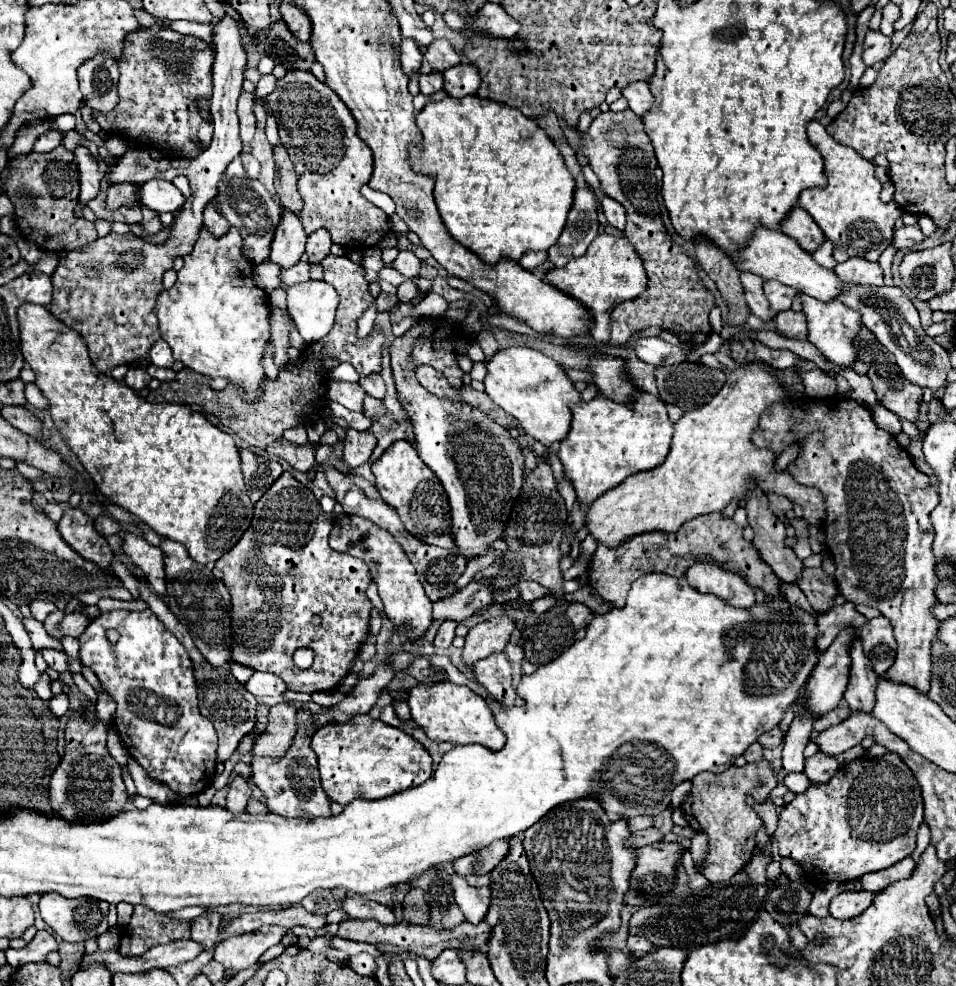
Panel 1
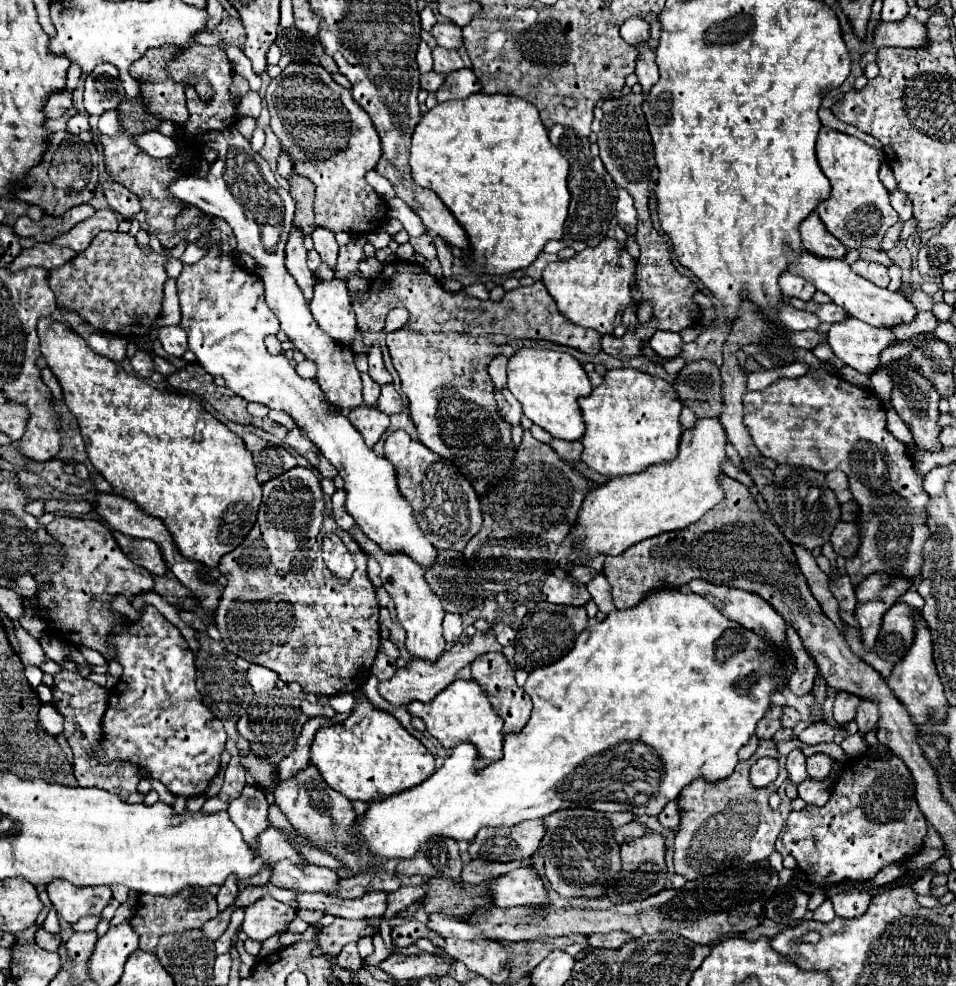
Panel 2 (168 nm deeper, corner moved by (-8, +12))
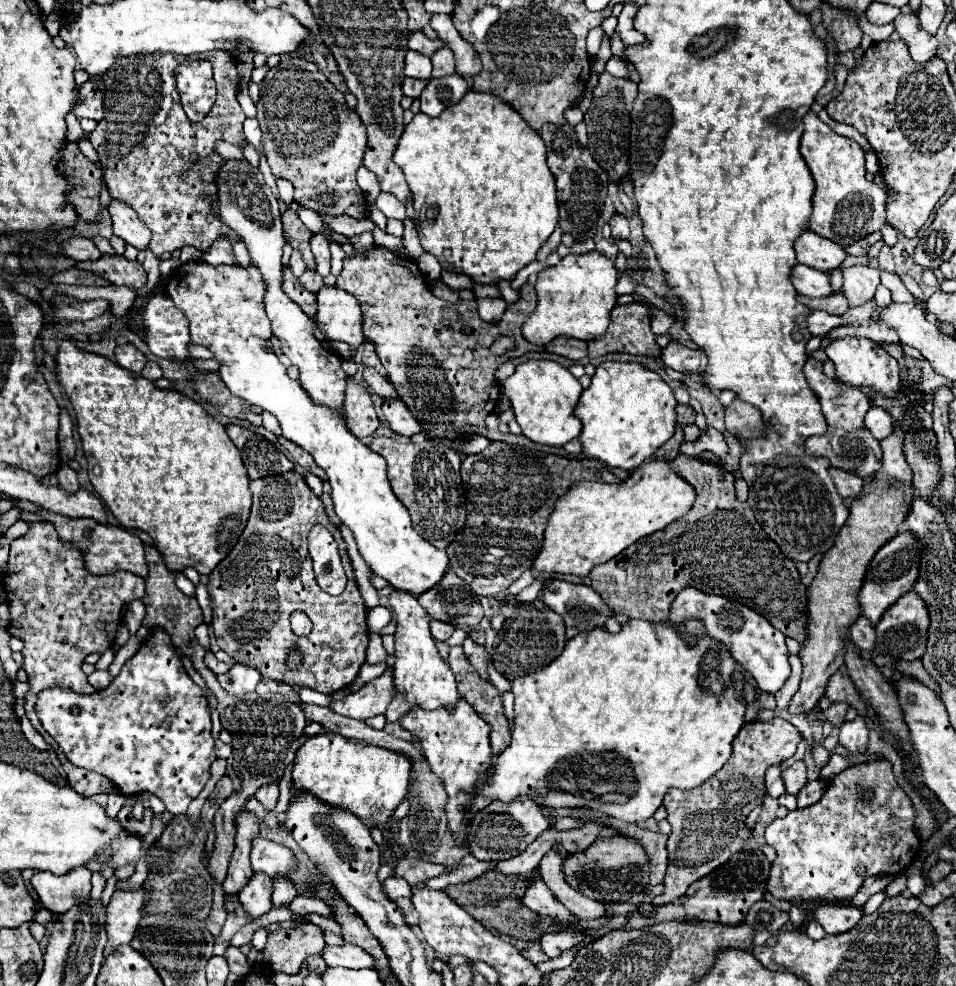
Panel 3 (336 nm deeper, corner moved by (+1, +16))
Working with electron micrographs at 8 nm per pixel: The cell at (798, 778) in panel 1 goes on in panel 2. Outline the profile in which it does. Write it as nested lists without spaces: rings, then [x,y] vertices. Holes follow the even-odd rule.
[[[806,780],[798,786],[798,796],[812,806],[824,806],[828,802],[832,794],[832,782],[830,780],[822,780],[822,782],[814,782],[814,780]]]

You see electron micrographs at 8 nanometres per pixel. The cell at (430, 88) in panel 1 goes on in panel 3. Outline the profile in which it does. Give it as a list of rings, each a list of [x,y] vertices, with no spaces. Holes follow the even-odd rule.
[[[405,78],[405,80],[403,80],[403,94],[405,94],[405,96],[411,96],[411,98],[417,98],[425,86],[427,86],[427,80]]]

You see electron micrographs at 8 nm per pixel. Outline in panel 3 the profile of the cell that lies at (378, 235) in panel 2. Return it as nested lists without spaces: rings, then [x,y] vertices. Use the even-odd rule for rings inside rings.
[[[378,227],[377,230],[373,232],[373,238],[375,238],[375,246],[383,246],[383,248],[387,248],[387,250],[391,250],[391,252],[399,252],[399,248],[401,248],[401,240],[399,240],[399,238],[381,232]]]

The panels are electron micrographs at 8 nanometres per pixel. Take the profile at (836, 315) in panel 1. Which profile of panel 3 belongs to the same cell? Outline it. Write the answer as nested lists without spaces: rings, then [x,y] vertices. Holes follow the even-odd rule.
[[[845,338],[845,340],[833,340],[825,348],[829,360],[835,364],[837,380],[843,380],[851,386],[867,384],[879,392],[883,392],[887,398],[895,398],[895,392],[899,388],[899,362],[877,342],[865,340],[865,338]]]

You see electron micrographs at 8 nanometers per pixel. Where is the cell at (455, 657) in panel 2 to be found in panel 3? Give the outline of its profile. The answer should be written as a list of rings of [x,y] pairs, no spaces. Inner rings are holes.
[[[387,668],[381,676],[361,686],[361,690],[351,692],[341,702],[331,702],[331,710],[339,712],[347,718],[365,720],[375,714],[385,714],[391,700],[397,696],[397,688],[393,684],[393,668]]]

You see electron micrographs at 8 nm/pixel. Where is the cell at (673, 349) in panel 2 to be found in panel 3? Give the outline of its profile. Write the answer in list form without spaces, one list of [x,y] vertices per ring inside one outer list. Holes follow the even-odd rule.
[[[669,342],[661,352],[661,360],[683,374],[703,372],[707,368],[707,356],[701,350],[691,350],[679,342]]]

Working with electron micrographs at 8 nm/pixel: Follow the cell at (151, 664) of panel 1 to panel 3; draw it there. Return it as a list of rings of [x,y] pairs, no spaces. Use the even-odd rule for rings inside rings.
[[[151,628],[147,640],[143,640],[143,644],[139,646],[139,650],[123,664],[119,676],[113,678],[113,682],[99,690],[99,696],[79,696],[71,690],[61,690],[61,688],[51,688],[47,692],[41,692],[39,694],[39,700],[37,700],[37,716],[43,724],[43,728],[57,740],[57,744],[61,746],[61,750],[65,752],[67,760],[73,762],[75,766],[79,768],[87,768],[87,770],[93,770],[93,772],[99,772],[103,774],[105,778],[109,778],[123,794],[139,794],[139,792],[149,792],[149,794],[155,794],[163,804],[165,808],[171,812],[171,814],[185,814],[187,812],[187,806],[193,798],[197,798],[197,794],[203,790],[205,782],[209,780],[209,766],[211,762],[217,758],[215,752],[213,752],[213,736],[211,736],[211,714],[209,714],[209,706],[207,706],[207,698],[203,696],[203,690],[189,678],[189,674],[185,672],[183,664],[181,664],[181,658],[177,654],[177,650],[173,648],[171,644],[171,636],[167,636],[167,632],[163,632],[163,628]],[[73,706],[79,706],[79,714],[73,714]]]

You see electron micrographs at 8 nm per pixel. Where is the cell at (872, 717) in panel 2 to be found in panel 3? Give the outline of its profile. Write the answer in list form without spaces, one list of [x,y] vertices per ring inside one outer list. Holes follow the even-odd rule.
[[[857,716],[855,720],[841,724],[839,742],[849,752],[865,752],[867,750],[867,740],[869,740],[869,728],[867,728],[863,716]]]

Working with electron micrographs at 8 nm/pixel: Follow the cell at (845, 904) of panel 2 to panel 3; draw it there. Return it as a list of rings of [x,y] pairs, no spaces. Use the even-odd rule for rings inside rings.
[[[823,902],[815,910],[815,918],[827,934],[847,932],[859,922],[861,910],[847,902]]]

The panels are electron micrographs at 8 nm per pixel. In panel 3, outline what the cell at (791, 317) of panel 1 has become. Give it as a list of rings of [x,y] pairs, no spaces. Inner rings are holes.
[[[837,292],[837,294],[831,294],[831,296],[823,296],[823,298],[819,298],[819,300],[809,300],[809,298],[803,298],[803,296],[797,296],[797,300],[801,302],[801,304],[805,304],[805,306],[809,306],[811,310],[827,310],[827,312],[831,312],[831,314],[843,314],[843,312],[847,312],[849,310],[849,304],[847,304],[847,298],[841,294],[841,292]]]

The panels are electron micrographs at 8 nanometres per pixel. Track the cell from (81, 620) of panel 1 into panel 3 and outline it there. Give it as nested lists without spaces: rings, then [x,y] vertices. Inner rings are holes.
[[[33,522],[33,524],[31,524],[31,528],[29,528],[29,532],[27,532],[25,536],[15,538],[15,540],[11,542],[9,566],[7,566],[5,574],[3,574],[3,590],[5,590],[5,594],[7,594],[9,612],[11,612],[11,624],[9,624],[9,628],[7,628],[7,630],[9,630],[13,636],[17,636],[17,638],[21,638],[21,640],[25,642],[25,648],[23,648],[23,656],[25,656],[23,670],[27,672],[28,682],[31,684],[31,689],[27,696],[25,696],[25,715],[29,718],[29,720],[31,720],[33,727],[43,736],[47,744],[49,744],[53,750],[57,752],[57,756],[59,756],[59,760],[61,760],[61,764],[63,764],[63,768],[65,768],[65,772],[67,772],[67,782],[69,782],[69,786],[71,786],[75,792],[81,792],[81,794],[85,794],[85,796],[103,794],[103,792],[105,792],[105,794],[113,792],[113,790],[115,790],[115,784],[113,784],[111,780],[105,780],[103,776],[99,776],[99,774],[95,774],[95,772],[89,772],[89,770],[85,770],[85,768],[73,766],[73,764],[67,760],[67,756],[63,754],[63,750],[61,750],[59,744],[57,744],[42,727],[35,711],[35,702],[37,702],[39,692],[55,686],[67,688],[82,695],[88,695],[95,692],[95,689],[91,686],[91,684],[89,684],[89,682],[87,682],[87,676],[85,676],[85,674],[83,674],[83,670],[81,670],[83,658],[85,658],[87,654],[93,654],[93,652],[103,652],[105,648],[111,648],[111,646],[113,646],[115,636],[117,636],[117,628],[119,628],[119,620],[121,620],[121,616],[123,616],[125,606],[127,606],[129,602],[133,602],[133,600],[141,600],[141,598],[143,598],[143,592],[145,592],[145,588],[143,588],[143,578],[141,578],[141,576],[135,576],[135,574],[131,574],[131,572],[125,572],[125,570],[119,570],[119,572],[113,572],[113,574],[91,574],[91,572],[87,572],[87,568],[85,568],[85,560],[83,560],[83,552],[81,552],[81,550],[79,550],[73,542],[65,542],[65,540],[61,540],[61,538],[59,538],[59,534],[57,534],[57,528],[55,528],[51,522]]]

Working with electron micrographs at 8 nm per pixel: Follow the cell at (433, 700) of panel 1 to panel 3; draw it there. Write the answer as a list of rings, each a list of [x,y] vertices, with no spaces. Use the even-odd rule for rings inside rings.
[[[457,700],[453,708],[435,708],[435,710],[421,710],[421,708],[411,708],[399,724],[407,728],[411,734],[419,736],[423,744],[425,758],[431,766],[431,770],[443,780],[445,792],[449,796],[447,802],[447,820],[449,820],[449,830],[457,838],[459,844],[465,844],[465,816],[463,808],[457,804],[457,792],[459,790],[471,790],[475,786],[475,780],[481,776],[481,770],[487,768],[493,760],[493,750],[489,742],[491,726],[467,704],[467,700]]]

